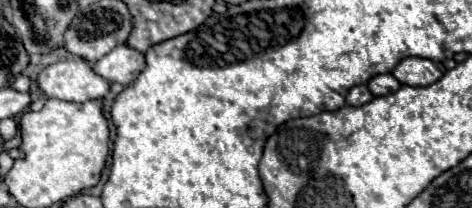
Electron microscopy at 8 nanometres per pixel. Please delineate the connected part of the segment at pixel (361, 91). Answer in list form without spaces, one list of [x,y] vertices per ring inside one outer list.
[[[360,84],[360,86],[354,86],[354,88],[348,92],[346,102],[348,102],[350,106],[362,106],[362,104],[370,102],[372,98],[374,98],[374,96],[372,96],[372,92],[368,90],[368,86],[366,86],[366,84]]]

